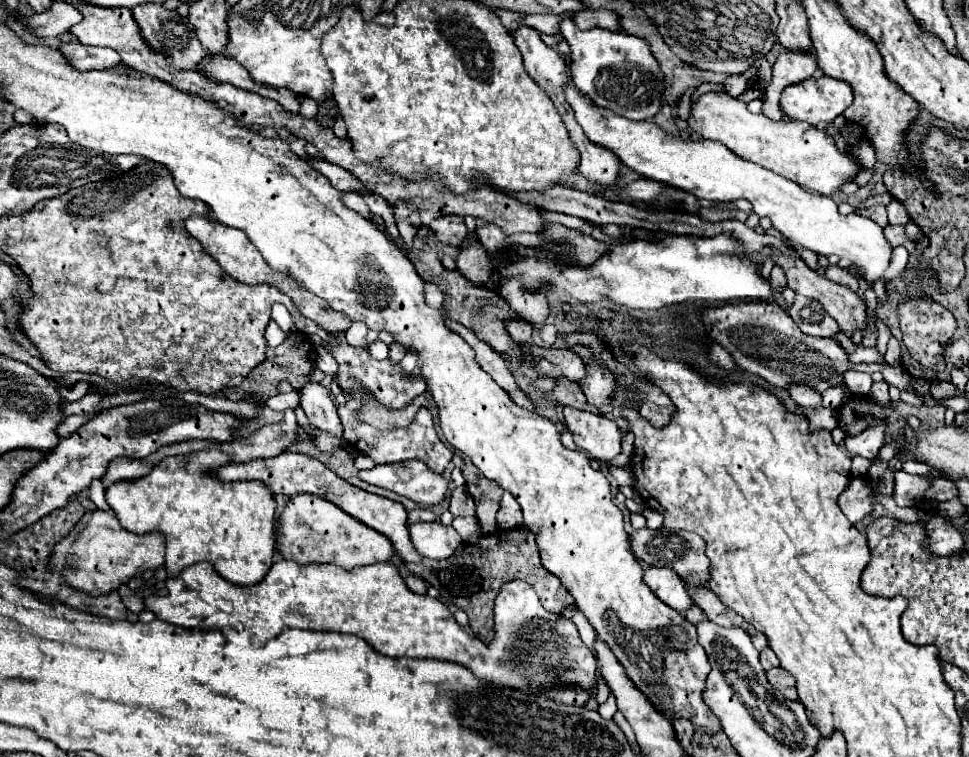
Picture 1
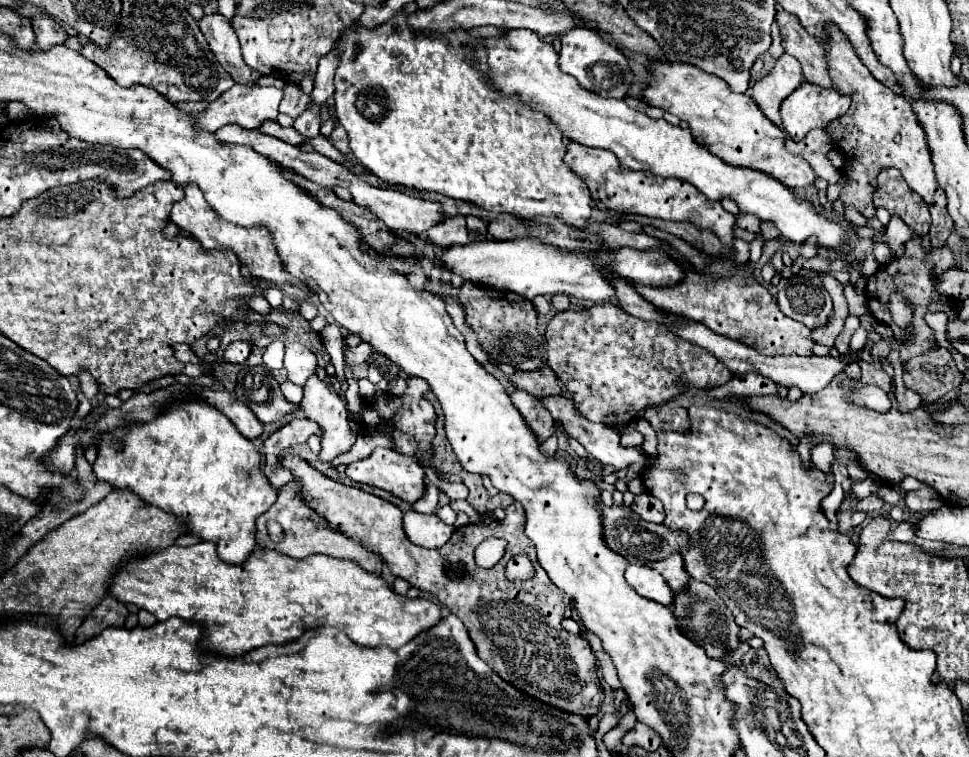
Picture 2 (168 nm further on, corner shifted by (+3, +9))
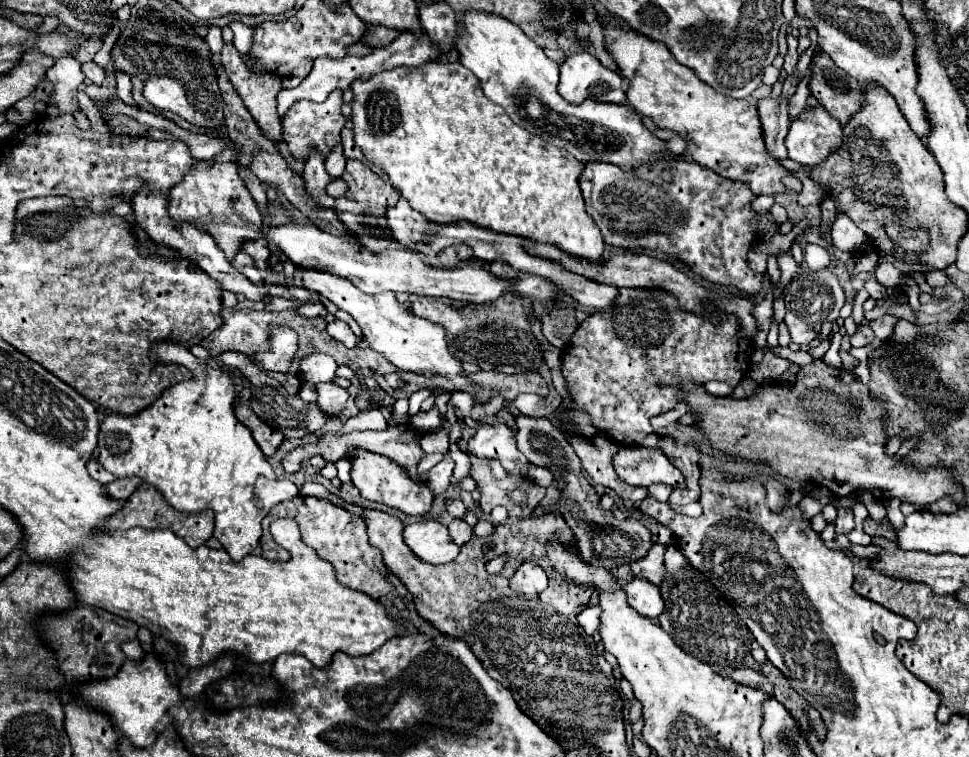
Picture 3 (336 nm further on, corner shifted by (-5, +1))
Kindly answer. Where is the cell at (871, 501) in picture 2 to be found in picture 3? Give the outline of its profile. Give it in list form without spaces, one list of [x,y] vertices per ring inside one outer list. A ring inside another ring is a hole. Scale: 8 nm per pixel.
[[[838,508],[836,534],[848,534],[854,528],[854,512],[850,508]]]

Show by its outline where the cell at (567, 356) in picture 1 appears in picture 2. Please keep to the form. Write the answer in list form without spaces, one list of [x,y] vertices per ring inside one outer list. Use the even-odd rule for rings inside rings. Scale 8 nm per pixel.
[[[468,282],[460,286],[458,298],[464,306],[466,324],[476,332],[478,344],[488,356],[518,370],[536,370],[544,366],[544,338],[538,334],[536,308],[530,300],[514,292],[496,292],[494,288],[482,288]]]

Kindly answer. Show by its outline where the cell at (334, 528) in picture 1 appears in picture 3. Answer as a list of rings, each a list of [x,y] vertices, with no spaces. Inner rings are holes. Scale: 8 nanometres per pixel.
[[[300,494],[296,498],[292,498],[292,500],[276,504],[270,510],[270,514],[262,520],[264,534],[260,538],[260,546],[262,546],[262,556],[268,558],[268,560],[290,560],[290,554],[284,548],[276,546],[276,542],[272,540],[272,536],[268,532],[270,522],[276,520],[276,518],[294,518],[296,524],[300,526],[302,542],[308,544],[308,546],[312,546],[322,560],[330,562],[336,568],[338,580],[344,586],[350,586],[350,588],[360,590],[360,592],[366,592],[372,598],[382,598],[388,592],[394,590],[392,582],[388,580],[388,570],[386,570],[386,566],[382,562],[380,550],[368,544],[366,528],[364,528],[364,522],[362,522],[360,516],[356,516],[352,512],[346,512],[344,508],[338,508],[338,506],[330,504],[328,500],[300,496]],[[334,516],[340,516],[342,520],[334,524]]]

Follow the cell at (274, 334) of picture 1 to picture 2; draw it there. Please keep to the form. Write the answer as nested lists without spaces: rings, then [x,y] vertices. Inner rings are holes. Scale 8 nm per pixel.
[[[250,296],[250,298],[246,298],[246,302],[250,304],[250,310],[254,310],[254,312],[258,312],[262,316],[266,316],[270,312],[270,304],[266,302],[264,296]]]

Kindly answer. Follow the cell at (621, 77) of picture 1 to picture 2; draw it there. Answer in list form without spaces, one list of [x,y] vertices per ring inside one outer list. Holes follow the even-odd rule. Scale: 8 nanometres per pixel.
[[[572,28],[560,40],[562,40],[562,48],[560,48],[560,58],[558,58],[558,68],[562,72],[574,76],[582,84],[582,88],[586,88],[590,92],[596,92],[604,98],[622,100],[626,96],[628,86],[634,80],[634,74],[630,72],[626,58],[614,46],[606,44],[596,30]]]

